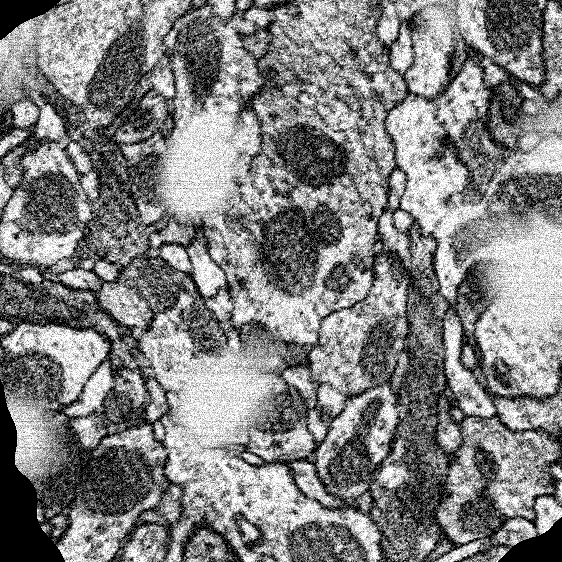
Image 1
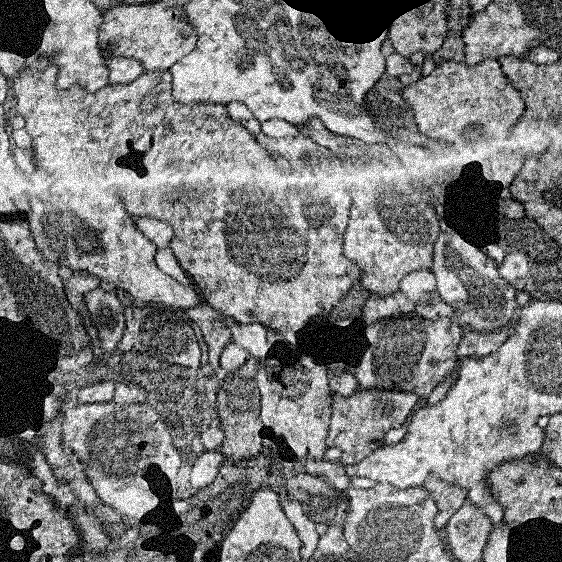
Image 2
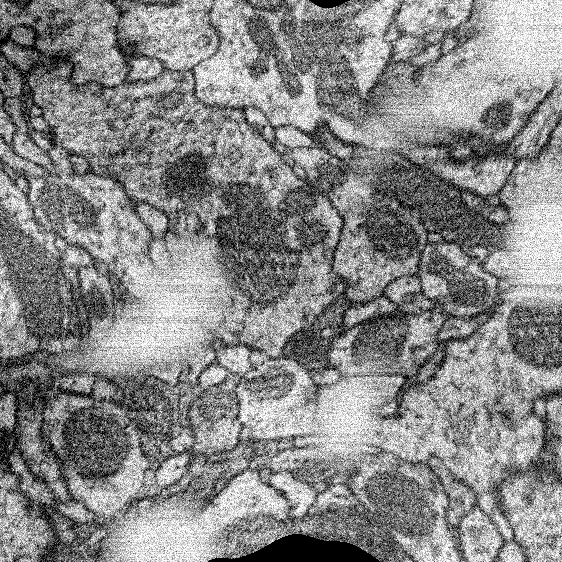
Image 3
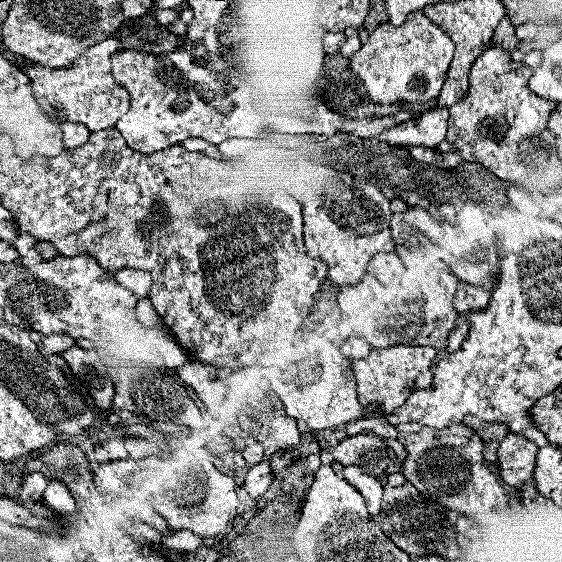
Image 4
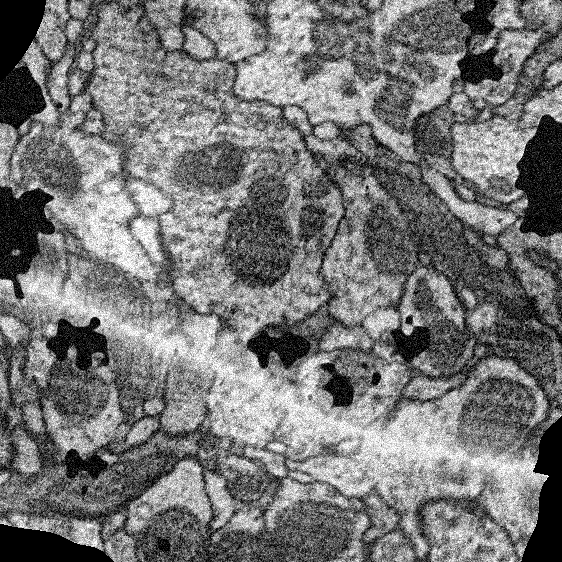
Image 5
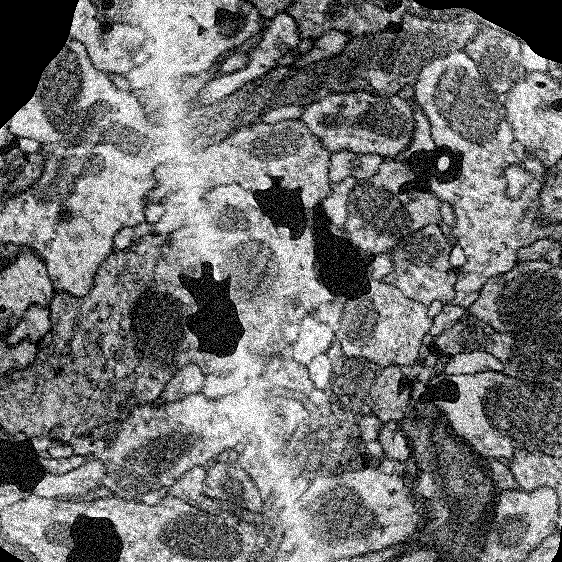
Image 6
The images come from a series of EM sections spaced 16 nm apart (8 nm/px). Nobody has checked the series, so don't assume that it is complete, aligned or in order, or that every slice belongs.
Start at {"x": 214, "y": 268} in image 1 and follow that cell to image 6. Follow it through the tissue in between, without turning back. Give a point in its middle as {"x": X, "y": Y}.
{"x": 315, "y": 337}

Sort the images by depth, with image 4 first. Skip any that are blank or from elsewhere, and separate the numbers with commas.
4, 3, 2, 5, 1, 6

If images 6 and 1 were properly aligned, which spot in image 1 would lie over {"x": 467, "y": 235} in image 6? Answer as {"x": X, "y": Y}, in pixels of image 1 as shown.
{"x": 223, "y": 459}

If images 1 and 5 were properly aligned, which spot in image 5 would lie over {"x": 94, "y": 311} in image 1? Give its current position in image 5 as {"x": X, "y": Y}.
{"x": 168, "y": 444}

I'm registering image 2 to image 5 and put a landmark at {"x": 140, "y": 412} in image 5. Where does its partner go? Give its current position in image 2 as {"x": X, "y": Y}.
{"x": 198, "y": 447}

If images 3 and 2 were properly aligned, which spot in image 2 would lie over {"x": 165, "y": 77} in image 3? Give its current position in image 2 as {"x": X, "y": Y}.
{"x": 143, "y": 79}

